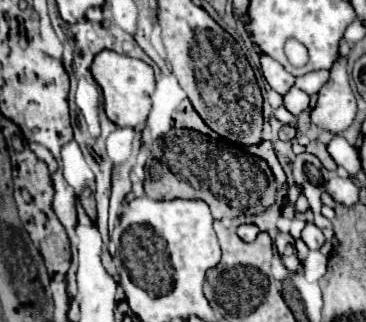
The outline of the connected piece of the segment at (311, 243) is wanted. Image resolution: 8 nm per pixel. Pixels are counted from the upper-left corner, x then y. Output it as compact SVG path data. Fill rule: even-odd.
M306 224L306 228L302 230L302 240L306 242L306 246L310 250L318 250L322 244L324 244L324 234L322 230L316 226L316 224Z

